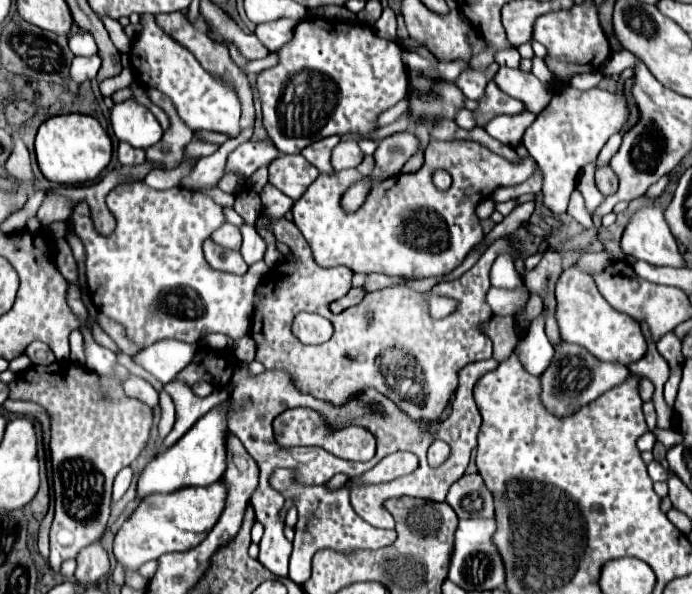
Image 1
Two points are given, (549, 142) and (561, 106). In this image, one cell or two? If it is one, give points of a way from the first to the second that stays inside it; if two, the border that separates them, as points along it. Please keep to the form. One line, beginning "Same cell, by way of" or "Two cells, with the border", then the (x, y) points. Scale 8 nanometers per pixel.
Same cell, by way of (552, 124)

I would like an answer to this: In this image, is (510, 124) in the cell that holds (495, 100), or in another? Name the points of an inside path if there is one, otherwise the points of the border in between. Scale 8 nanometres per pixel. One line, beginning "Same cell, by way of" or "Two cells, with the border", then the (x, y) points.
Two cells, with the border (485, 128), (495, 117), (503, 115), (518, 115), (519, 113), (524, 113), (526, 110)

